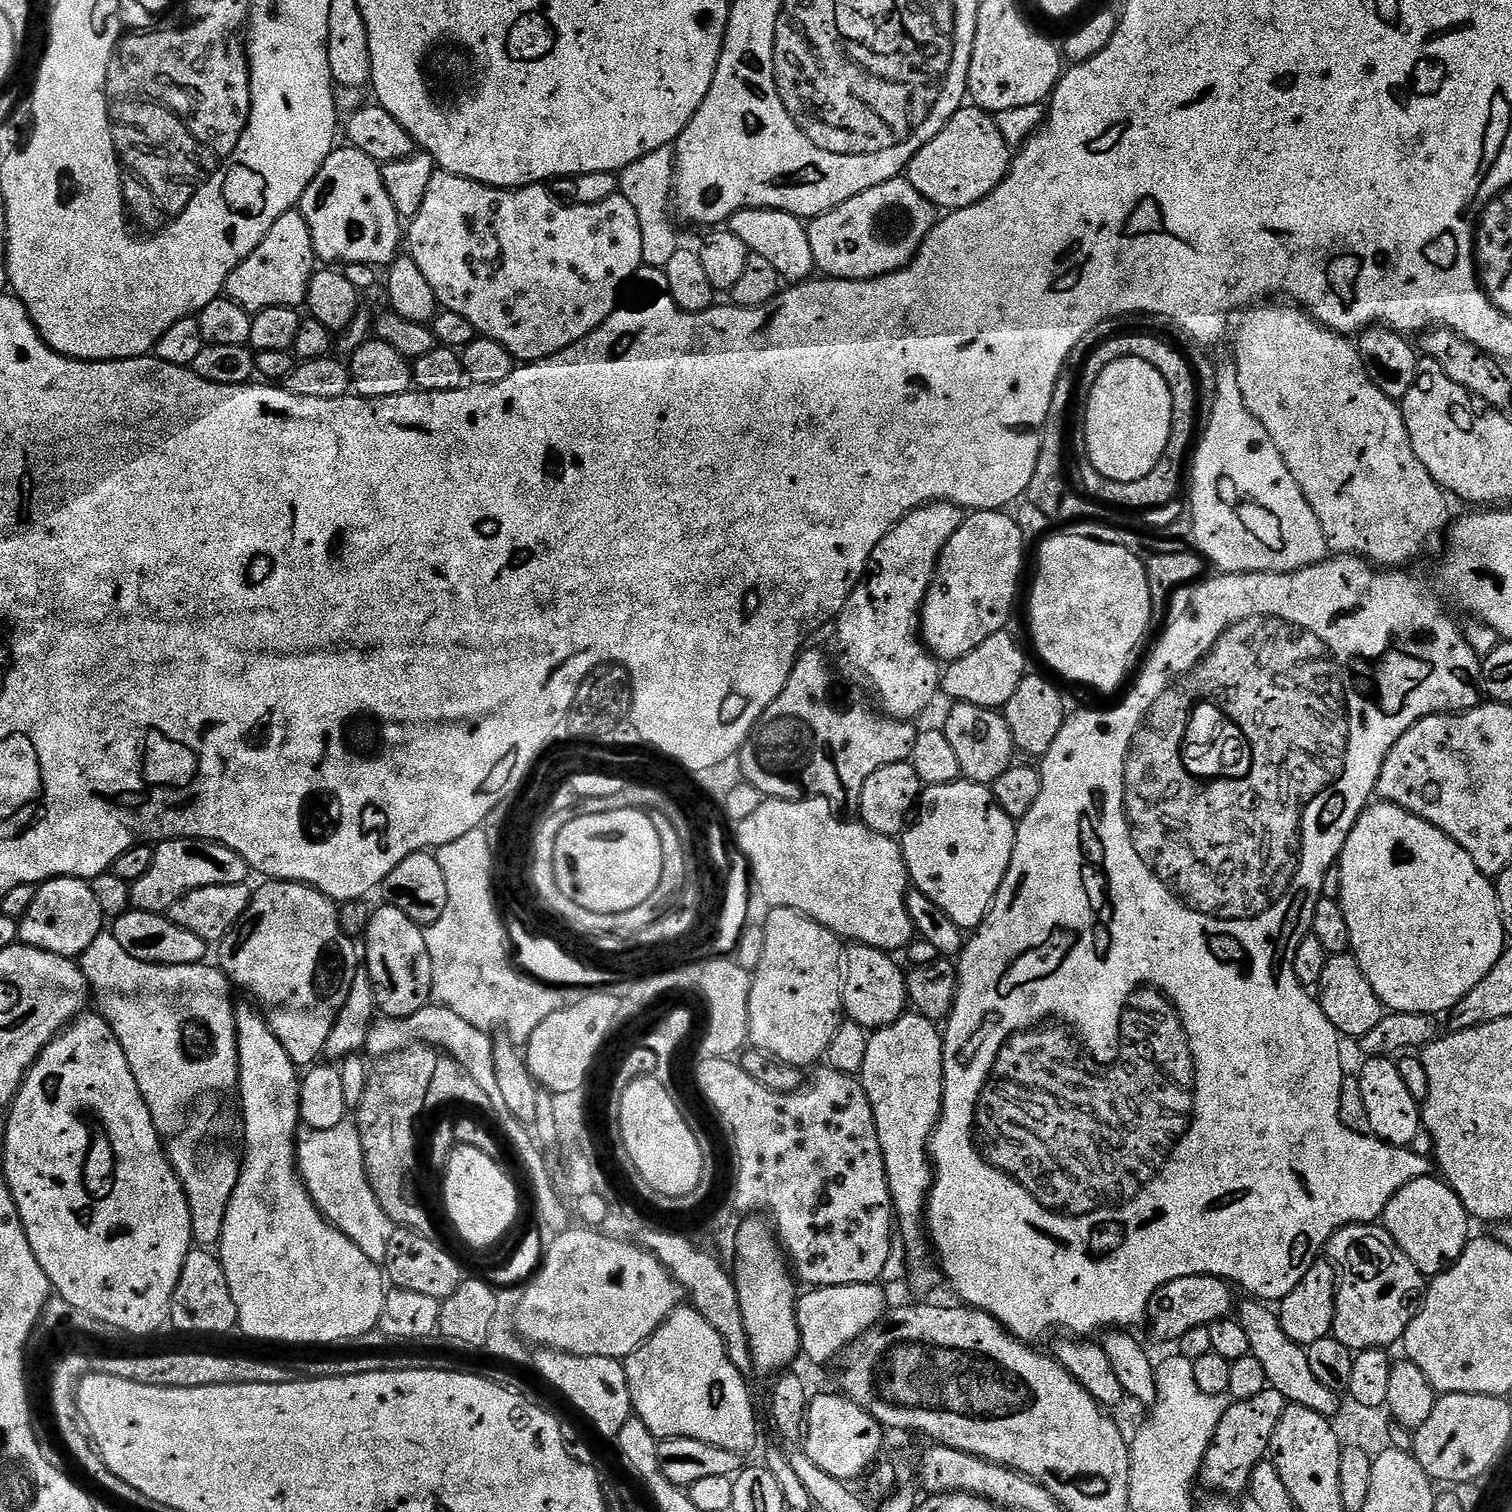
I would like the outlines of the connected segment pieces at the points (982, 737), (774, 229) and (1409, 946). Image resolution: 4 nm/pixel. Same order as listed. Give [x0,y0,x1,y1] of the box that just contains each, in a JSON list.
[[942,703,1014,785],[726,208,816,282],[1338,803,1506,1016]]

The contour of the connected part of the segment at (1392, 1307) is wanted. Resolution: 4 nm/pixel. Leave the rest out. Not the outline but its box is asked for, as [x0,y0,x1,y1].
[1326,1223,1426,1354]

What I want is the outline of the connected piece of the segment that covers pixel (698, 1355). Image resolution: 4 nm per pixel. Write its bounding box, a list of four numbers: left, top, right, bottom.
[623,1307,756,1454]

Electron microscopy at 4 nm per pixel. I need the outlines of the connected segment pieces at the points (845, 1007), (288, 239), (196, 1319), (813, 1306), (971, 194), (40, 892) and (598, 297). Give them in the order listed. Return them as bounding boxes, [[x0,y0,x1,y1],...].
[[842,943,909,1030],[227,210,317,314],[171,1246,238,1336],[796,1283,889,1365],[906,106,1013,210],[18,876,106,958],[406,170,644,362]]

